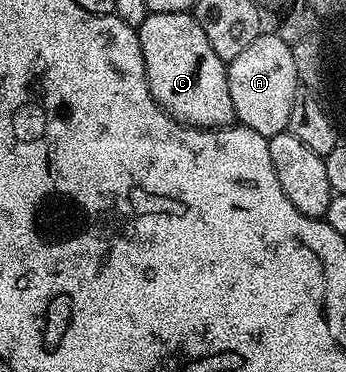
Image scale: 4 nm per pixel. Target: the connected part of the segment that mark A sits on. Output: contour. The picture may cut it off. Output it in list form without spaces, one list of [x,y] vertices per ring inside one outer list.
[[[262,31],[235,59],[228,62],[227,87],[231,91],[233,116],[240,124],[264,137],[274,137],[286,132],[291,119],[291,103],[299,82],[295,58],[290,47],[276,31]]]

